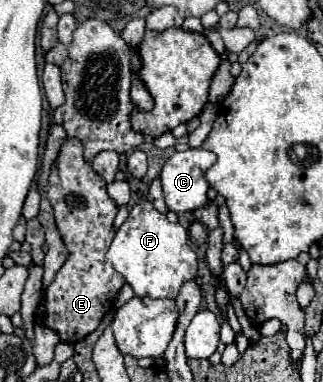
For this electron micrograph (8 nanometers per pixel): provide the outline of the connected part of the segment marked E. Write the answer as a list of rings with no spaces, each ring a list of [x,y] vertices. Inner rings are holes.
[[[67,140],[59,152],[59,160],[49,174],[47,196],[55,210],[57,228],[69,250],[69,258],[55,274],[55,280],[45,288],[45,314],[37,318],[37,324],[55,330],[61,342],[75,344],[91,334],[105,312],[115,300],[125,278],[105,258],[111,240],[115,238],[113,220],[119,206],[109,198],[103,178],[99,178],[91,164],[83,160],[83,144],[79,140]]]

